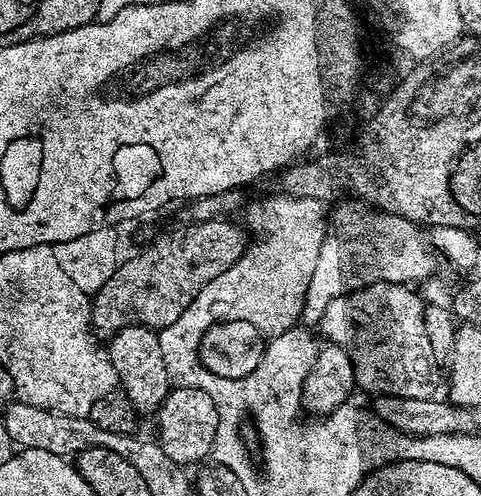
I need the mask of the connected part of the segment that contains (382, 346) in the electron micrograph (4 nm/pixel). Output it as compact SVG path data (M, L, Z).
M374 282L343 298L334 298L328 303L322 315L324 334L328 337L325 339L331 345L342 347L352 357L352 363L356 369L356 385L361 391L367 392L372 386L384 388L382 382L374 382L374 374L380 374L380 380L382 378L402 378L400 370L398 370L400 366L406 364L412 370L412 366L416 364L418 358L428 356L429 347L434 343L434 338L428 335L430 327L423 323L425 313L426 304L415 289L398 282Z

